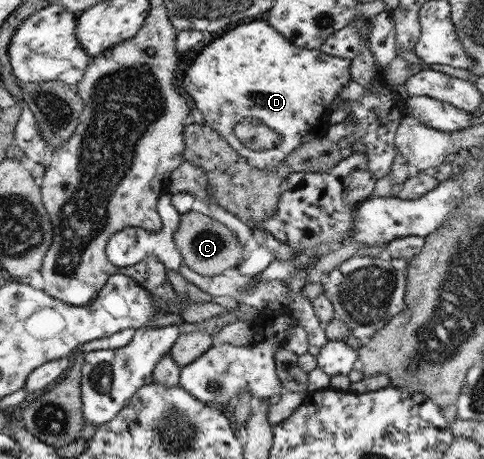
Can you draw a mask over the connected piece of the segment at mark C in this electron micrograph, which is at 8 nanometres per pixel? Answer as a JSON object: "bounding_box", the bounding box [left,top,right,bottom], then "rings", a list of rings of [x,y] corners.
{"bounding_box":[175,209,247,277],"rings":[[[195,209],[181,214],[175,241],[183,264],[207,277],[223,275],[226,271],[237,268],[247,257],[235,232],[229,230],[223,223],[208,217],[206,213],[197,212]]]}

